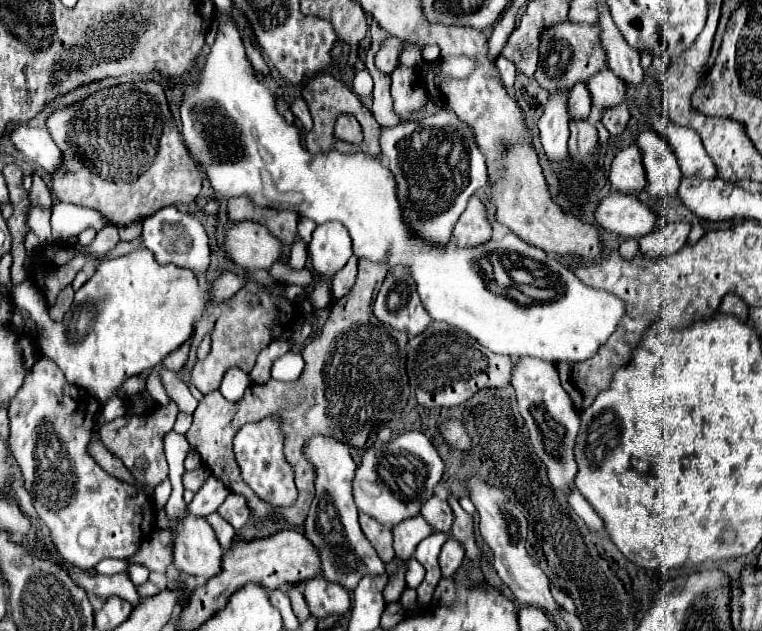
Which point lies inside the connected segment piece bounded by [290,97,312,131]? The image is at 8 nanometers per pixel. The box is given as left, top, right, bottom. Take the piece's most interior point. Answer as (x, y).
(298, 107)

